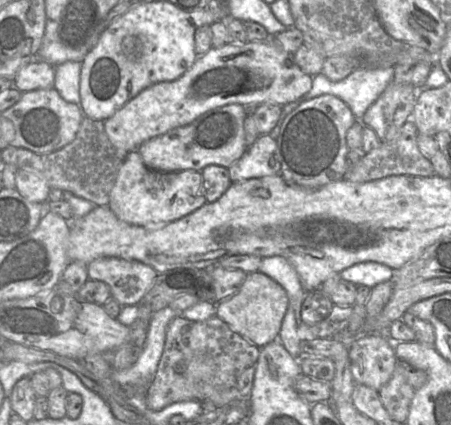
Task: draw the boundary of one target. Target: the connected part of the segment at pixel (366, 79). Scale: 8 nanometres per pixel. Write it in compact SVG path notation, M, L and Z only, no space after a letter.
M394 67L356 69L338 82L333 82L324 74L319 73L313 76L311 89L306 94L282 106L281 120L284 120L301 103L324 94L330 94L343 100L355 118L361 121L367 109L392 82L393 76Z

